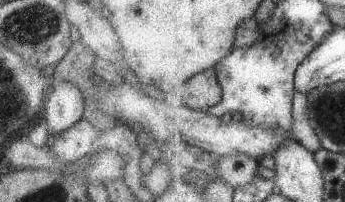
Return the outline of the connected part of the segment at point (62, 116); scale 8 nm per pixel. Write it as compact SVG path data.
M71 81L55 83L45 101L44 117L49 135L67 130L84 116L85 100L82 90Z

